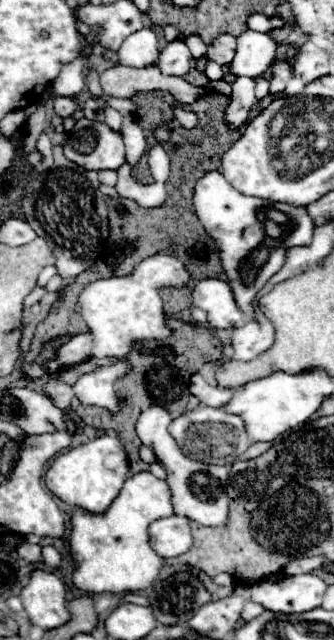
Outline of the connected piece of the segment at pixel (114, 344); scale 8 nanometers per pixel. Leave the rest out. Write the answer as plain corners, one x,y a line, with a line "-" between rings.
155,254
143,260
129,276
97,280
85,286
79,302
81,314
93,334
93,356
125,356
135,340
169,336
171,330
165,326
167,316
163,314
163,304
157,290
163,286
185,286
187,282
189,272
177,256

